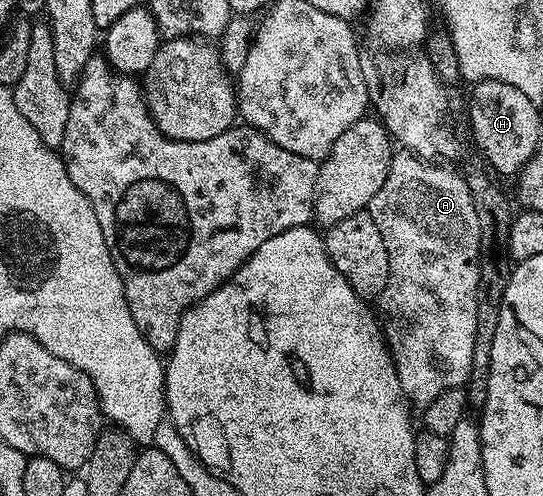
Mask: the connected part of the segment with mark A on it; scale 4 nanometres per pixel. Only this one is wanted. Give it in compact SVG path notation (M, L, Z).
M400 150L392 154L389 177L385 177L385 185L377 189L369 208L389 253L389 281L377 300L377 318L391 351L401 389L412 404L418 405L431 403L435 397L441 397L445 389L463 387L473 365L479 267L485 250L469 187L464 176L451 167L454 166L440 165Z

